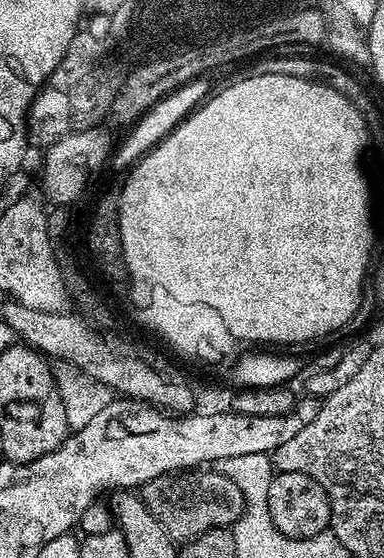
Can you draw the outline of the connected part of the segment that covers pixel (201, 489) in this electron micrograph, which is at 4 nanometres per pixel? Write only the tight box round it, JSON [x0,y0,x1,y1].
[141,469,245,541]

